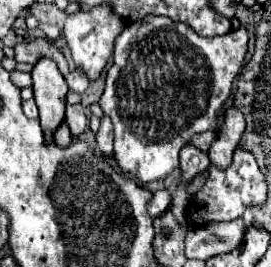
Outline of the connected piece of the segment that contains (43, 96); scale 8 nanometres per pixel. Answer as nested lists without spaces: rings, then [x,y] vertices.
[[[41,59],[33,71],[35,103],[39,107],[39,121],[45,131],[45,141],[53,141],[53,133],[65,117],[65,95],[67,83],[51,59]]]

